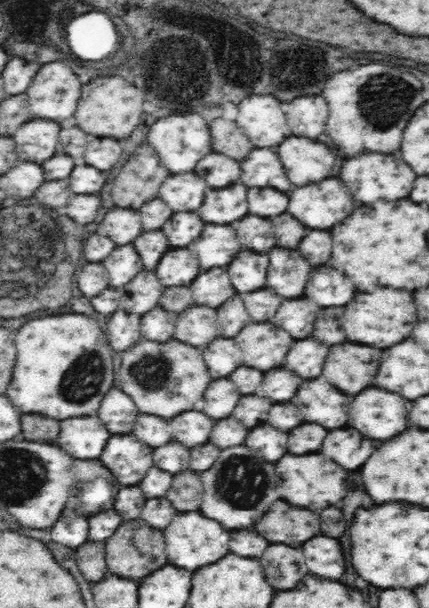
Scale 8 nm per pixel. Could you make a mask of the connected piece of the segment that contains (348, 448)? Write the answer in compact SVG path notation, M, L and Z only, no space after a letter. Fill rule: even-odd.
M356 428L346 430L332 430L322 446L322 454L340 464L346 470L360 468L368 456L376 450L374 442L368 438L362 438L362 434Z

